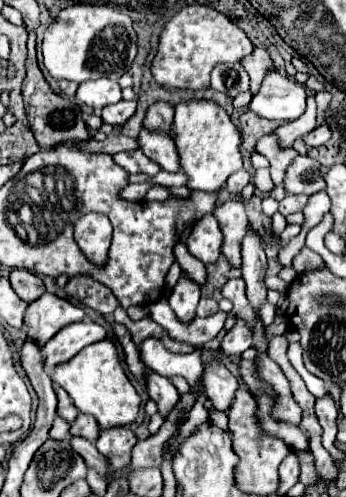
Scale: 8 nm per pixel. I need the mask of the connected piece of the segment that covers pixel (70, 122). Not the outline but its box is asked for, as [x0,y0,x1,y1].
[22,32,90,148]

